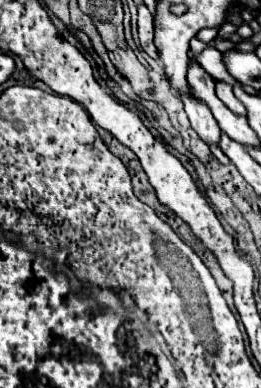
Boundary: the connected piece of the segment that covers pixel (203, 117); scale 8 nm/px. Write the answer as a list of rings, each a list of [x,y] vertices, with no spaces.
[[[189,90],[189,96],[181,98],[185,104],[185,112],[191,120],[193,130],[199,134],[199,138],[209,144],[209,146],[219,146],[219,136],[221,136],[221,128],[217,126],[215,118],[211,116],[209,108],[205,104],[201,104],[199,100],[195,100],[193,92]]]

